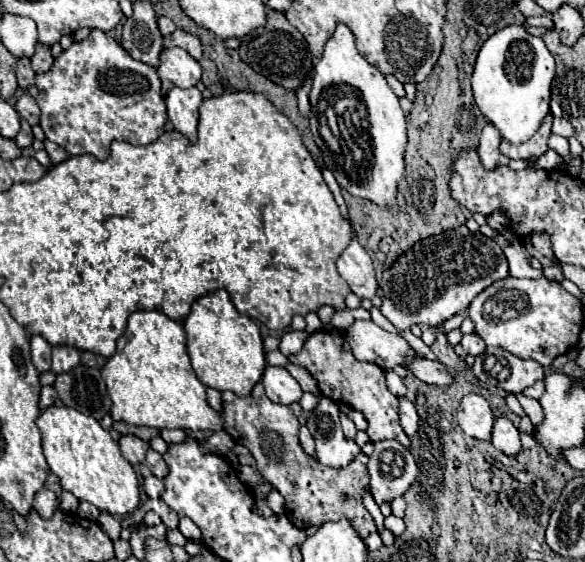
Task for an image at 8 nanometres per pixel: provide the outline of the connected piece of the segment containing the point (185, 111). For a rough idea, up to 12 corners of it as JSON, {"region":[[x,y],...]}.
{"region":[[196,87],[166,95],[168,119],[196,139],[202,95]]}

